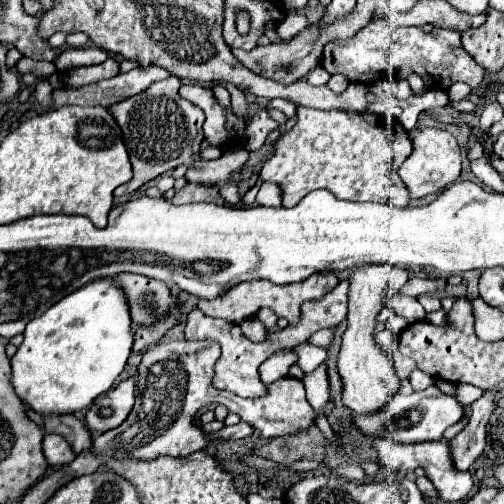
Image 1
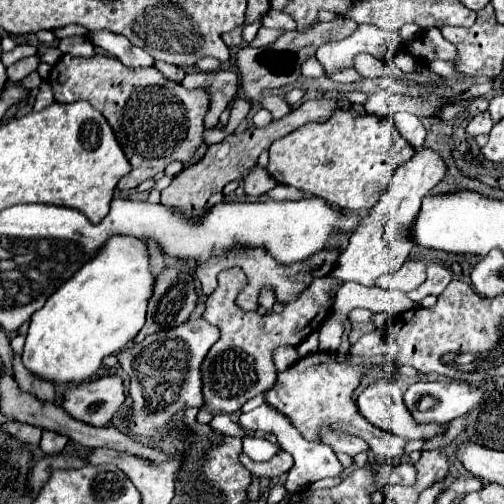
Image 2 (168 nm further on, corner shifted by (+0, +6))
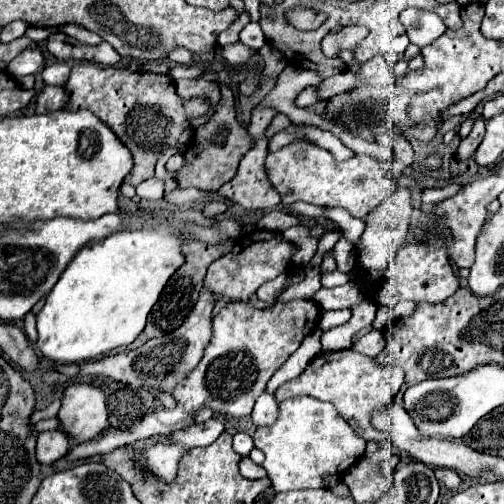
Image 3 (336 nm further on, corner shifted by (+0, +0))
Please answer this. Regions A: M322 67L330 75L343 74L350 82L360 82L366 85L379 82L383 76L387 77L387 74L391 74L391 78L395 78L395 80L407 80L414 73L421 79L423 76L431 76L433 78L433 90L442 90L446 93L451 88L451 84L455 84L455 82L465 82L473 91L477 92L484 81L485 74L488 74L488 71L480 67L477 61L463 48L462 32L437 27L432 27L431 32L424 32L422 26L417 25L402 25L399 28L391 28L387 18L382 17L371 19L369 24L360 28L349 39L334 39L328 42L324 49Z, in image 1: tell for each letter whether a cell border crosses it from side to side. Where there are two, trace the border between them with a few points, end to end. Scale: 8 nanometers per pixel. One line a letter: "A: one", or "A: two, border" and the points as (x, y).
A: one

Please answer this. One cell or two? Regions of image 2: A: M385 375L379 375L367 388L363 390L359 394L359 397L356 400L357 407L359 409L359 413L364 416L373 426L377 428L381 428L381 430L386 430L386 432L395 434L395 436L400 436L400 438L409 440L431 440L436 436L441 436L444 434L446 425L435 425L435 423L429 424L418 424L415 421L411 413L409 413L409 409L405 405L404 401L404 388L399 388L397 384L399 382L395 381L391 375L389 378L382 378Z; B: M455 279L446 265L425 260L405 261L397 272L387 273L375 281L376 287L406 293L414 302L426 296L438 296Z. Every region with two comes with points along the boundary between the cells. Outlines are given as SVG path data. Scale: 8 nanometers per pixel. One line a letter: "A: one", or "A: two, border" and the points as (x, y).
A: one
B: two, border (426, 262), (425, 278), (414, 289), (406, 293)

